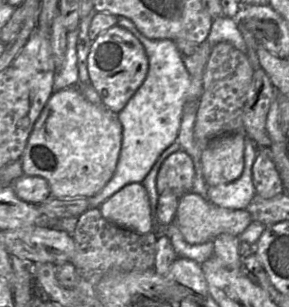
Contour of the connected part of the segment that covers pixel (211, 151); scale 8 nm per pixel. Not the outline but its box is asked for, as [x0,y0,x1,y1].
[201,132,244,187]

